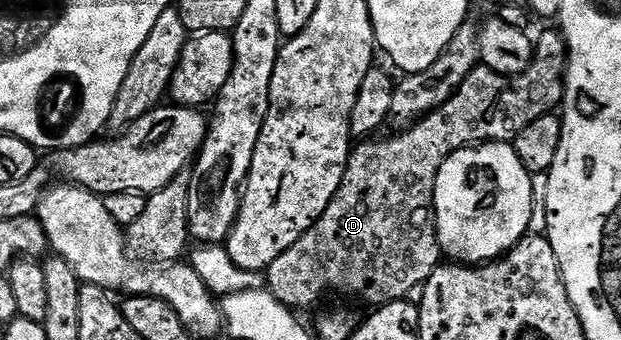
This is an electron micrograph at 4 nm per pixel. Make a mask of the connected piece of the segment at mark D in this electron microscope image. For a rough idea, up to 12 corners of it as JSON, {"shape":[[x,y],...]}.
{"shape":[[568,44],[477,67],[442,107],[357,144],[326,211],[266,270],[293,311],[379,307],[442,261],[452,153],[559,110]]}

